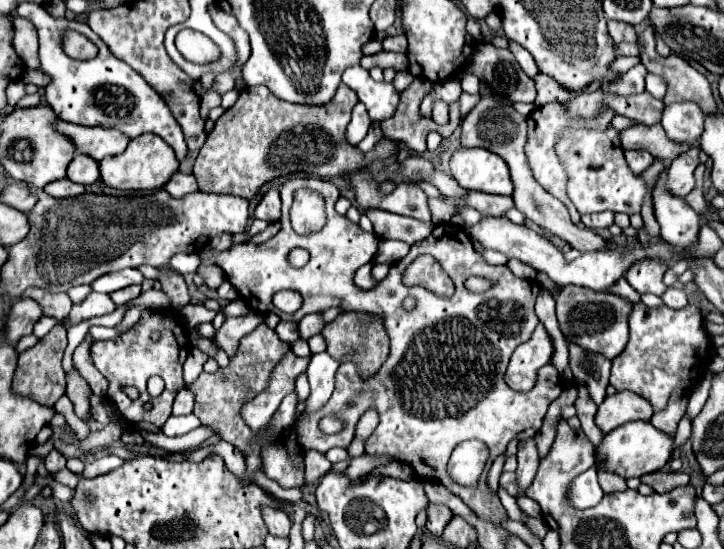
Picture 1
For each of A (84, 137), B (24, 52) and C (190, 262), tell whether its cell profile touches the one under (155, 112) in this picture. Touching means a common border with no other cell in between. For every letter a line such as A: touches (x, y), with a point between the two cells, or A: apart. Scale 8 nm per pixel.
A: touches (95, 126)
B: touches (37, 36)
C: apart

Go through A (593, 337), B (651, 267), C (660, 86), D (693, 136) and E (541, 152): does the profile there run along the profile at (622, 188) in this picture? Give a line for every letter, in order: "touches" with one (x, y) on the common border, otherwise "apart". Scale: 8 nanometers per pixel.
A: apart
B: apart
C: apart
D: apart
E: touches (565, 170)

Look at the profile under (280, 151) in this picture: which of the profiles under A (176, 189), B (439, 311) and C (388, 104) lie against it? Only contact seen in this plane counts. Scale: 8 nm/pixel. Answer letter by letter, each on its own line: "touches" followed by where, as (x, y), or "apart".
A: touches (196, 180)
B: touches (311, 176)
C: touches (351, 89)

